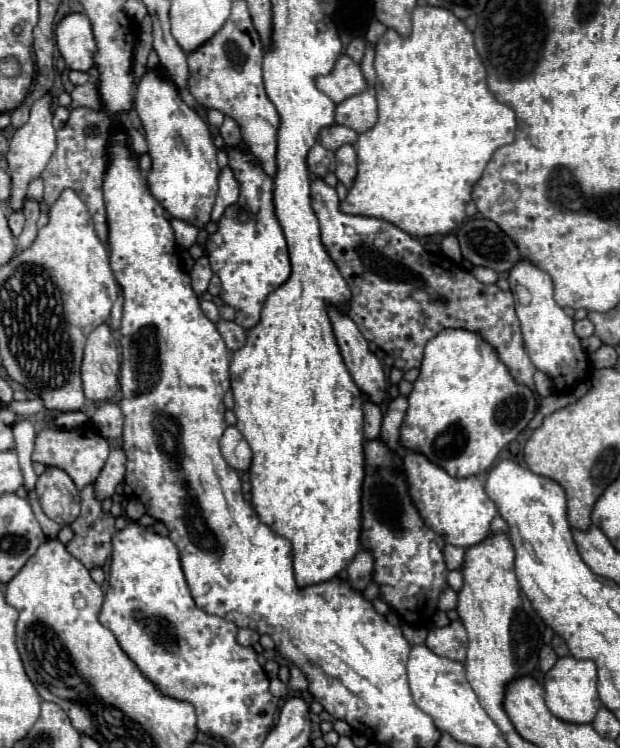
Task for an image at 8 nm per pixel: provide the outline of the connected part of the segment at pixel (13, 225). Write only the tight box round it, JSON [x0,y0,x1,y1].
[8,212,24,238]

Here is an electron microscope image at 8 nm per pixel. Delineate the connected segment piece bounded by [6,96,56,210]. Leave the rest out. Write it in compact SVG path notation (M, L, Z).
M42 96L40 100L36 100L32 104L32 110L30 110L30 120L22 128L18 128L12 136L12 140L10 140L6 160L8 160L8 170L10 170L10 176L12 176L12 194L10 194L10 200L8 200L12 210L22 210L30 180L40 178L42 170L46 168L50 156L56 150L56 130L52 126L50 100L52 100L50 96Z

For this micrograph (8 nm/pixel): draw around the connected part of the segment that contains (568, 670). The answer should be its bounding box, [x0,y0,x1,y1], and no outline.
[544,656,602,724]

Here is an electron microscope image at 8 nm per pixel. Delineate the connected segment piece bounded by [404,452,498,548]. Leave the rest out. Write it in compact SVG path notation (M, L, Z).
M406 452L406 456L404 456L404 472L408 476L410 496L414 496L414 504L418 508L424 524L428 528L434 528L434 532L438 532L444 538L446 544L460 546L460 548L470 548L470 546L480 544L490 534L490 522L498 516L498 508L486 496L484 484L480 482L480 478L470 476L466 480L454 480L446 470L438 468L436 464L430 464L430 460L426 460L426 456L422 456L418 452Z

